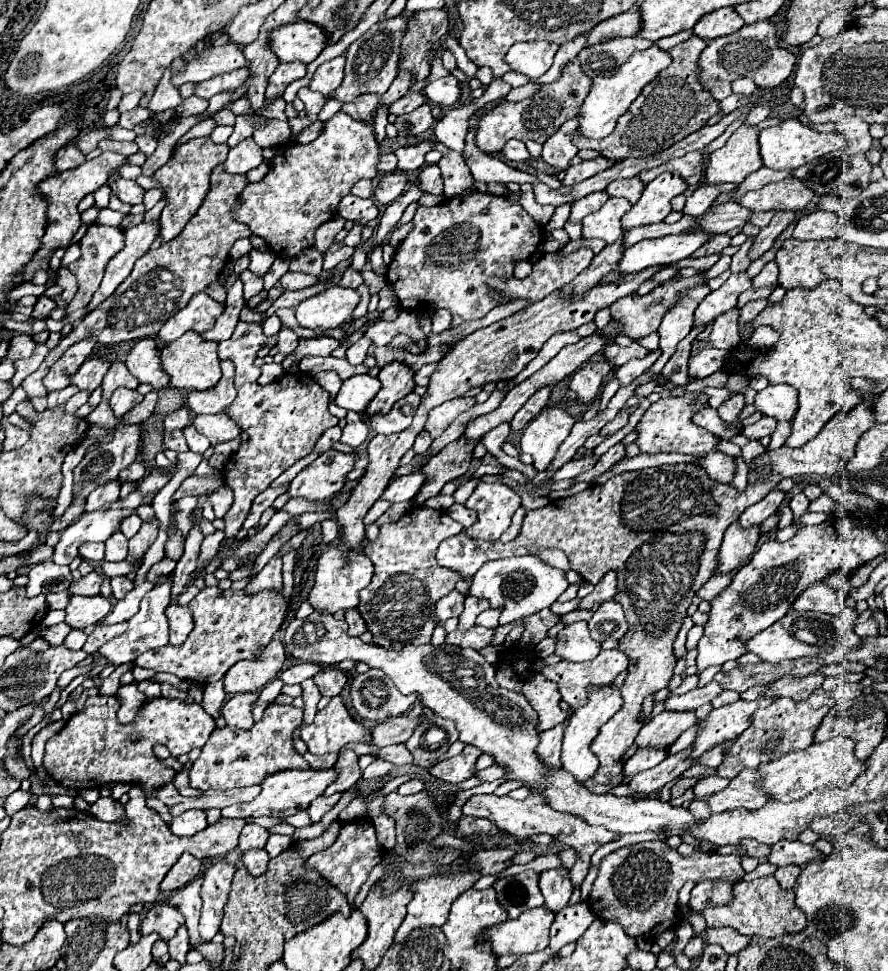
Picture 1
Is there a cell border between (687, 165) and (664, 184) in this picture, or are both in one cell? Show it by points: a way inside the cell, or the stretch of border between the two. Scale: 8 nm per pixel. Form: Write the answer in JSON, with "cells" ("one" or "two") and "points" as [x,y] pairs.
{"cells":"two","points":[[645,185],[648,182],[654,181],[660,174],[671,172],[681,176],[690,188]]}

